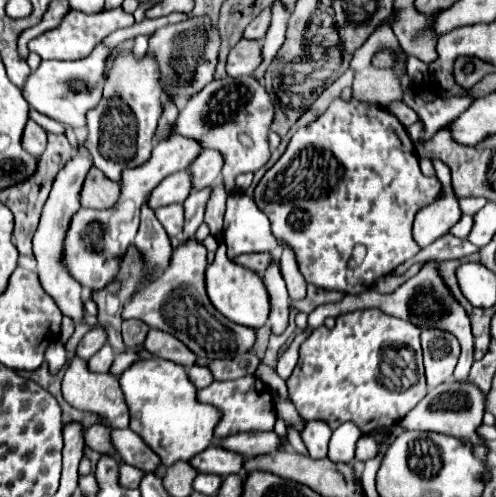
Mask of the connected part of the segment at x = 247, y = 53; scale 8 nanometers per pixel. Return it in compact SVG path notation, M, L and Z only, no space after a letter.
M240 40L228 54L226 74L228 76L248 76L260 64L260 42Z

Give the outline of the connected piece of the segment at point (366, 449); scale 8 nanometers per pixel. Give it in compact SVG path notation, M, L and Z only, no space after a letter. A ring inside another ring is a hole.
M366 434L356 444L356 460L366 462L366 460L370 460L374 456L376 456L376 440L370 434Z

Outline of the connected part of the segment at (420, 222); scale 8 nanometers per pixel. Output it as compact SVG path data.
M430 158L432 164L434 164L434 170L436 170L436 178L442 182L444 186L444 198L422 208L418 214L416 214L416 220L414 220L414 240L420 248L432 244L436 238L440 238L442 234L446 234L450 230L450 226L454 222L458 222L458 218L462 216L460 208L458 208L458 198L454 196L452 192L452 186L450 186L450 170L444 162L436 160L436 158Z

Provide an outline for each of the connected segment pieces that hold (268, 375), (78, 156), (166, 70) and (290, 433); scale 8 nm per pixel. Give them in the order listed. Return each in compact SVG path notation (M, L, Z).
M261 361L258 365L256 376L269 388L279 391L283 398L289 399L285 381L278 376L273 368L266 366Z
M80 144L72 158L64 164L64 168L58 172L54 184L52 184L52 190L50 190L50 196L44 204L44 212L42 212L42 218L40 218L40 224L38 224L38 230L34 234L34 256L36 256L36 262L38 262L38 276L40 276L40 284L42 288L56 300L58 308L62 310L62 314L70 316L74 322L82 322L82 286L72 278L72 274L68 272L68 268L64 268L64 234L68 232L70 228L70 222L72 222L72 216L80 210L80 202L78 202L78 194L80 194L80 188L82 188L82 182L88 174L92 166L92 158L88 154L88 150L84 148L84 144Z
M190 18L186 22L156 30L150 38L148 52L152 52L160 64L164 92L170 92L176 98L176 104L186 104L192 94L200 92L212 80L218 48L220 36L216 26L210 24L208 18Z
M287 427L287 439L291 447L298 453L308 455L308 451L303 443L300 433L293 428Z

